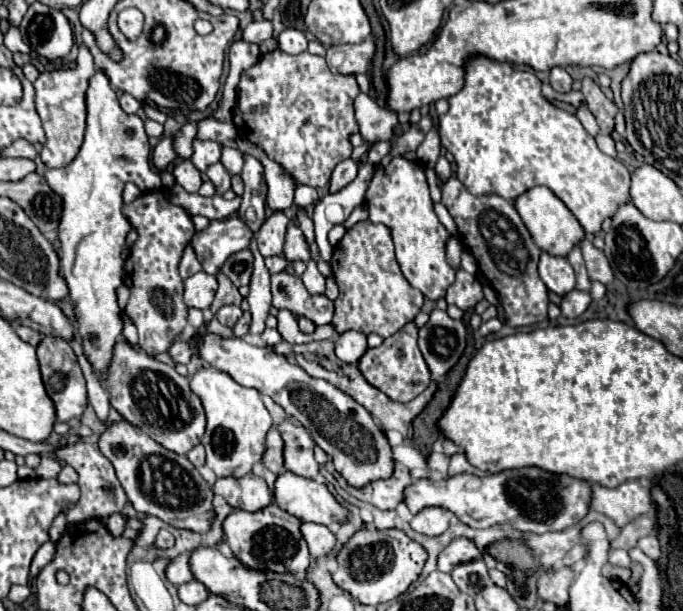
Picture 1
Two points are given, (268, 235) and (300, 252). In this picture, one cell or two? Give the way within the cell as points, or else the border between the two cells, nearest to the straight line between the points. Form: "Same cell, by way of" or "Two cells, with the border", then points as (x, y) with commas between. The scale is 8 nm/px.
Two cells, with the border (284, 254), (284, 241), (286, 236), (286, 229), (287, 226), (290, 224), (290, 221)

